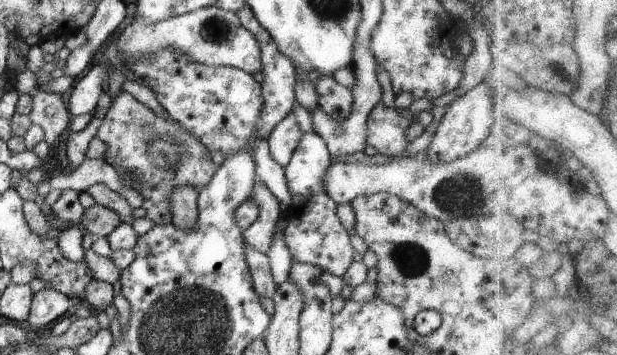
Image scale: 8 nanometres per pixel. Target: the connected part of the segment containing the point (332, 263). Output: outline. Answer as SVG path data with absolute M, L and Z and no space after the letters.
M315 130L303 132L291 161L284 167L286 182L292 195L292 202L286 213L288 224L284 238L292 259L305 262L334 276L343 276L351 267L355 249L349 233L337 218L337 204L323 189L323 178L331 165L331 152L327 143Z

